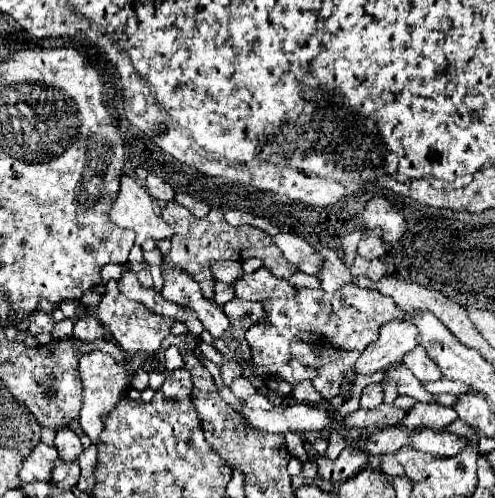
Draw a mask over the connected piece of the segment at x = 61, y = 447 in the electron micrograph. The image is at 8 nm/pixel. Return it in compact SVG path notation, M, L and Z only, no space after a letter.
M68 426L58 428L54 446L56 446L56 450L58 450L60 458L62 458L62 460L66 460L66 462L76 460L76 458L82 454L82 450L84 450L84 448L82 448L82 444L80 444L78 434L74 434L74 430L70 430Z

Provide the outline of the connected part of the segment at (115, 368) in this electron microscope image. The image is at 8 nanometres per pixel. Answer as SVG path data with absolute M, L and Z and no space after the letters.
M90 352L80 358L80 378L82 378L82 408L80 408L80 426L90 436L92 442L98 440L98 434L104 430L104 418L106 414L126 396L128 390L128 378L148 360L146 354L134 354L128 362L118 364L112 356L104 352Z

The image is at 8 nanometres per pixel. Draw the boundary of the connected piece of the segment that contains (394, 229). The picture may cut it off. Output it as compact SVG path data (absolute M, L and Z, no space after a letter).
M376 194L366 202L362 220L364 228L380 228L380 236L384 242L398 242L408 230L404 214L388 198Z

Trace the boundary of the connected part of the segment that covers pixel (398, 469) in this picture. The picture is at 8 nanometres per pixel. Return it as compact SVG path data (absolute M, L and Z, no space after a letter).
M380 456L380 460L382 460L382 472L384 474L388 474L392 478L404 474L402 466L398 466L398 462L394 462L394 456Z

